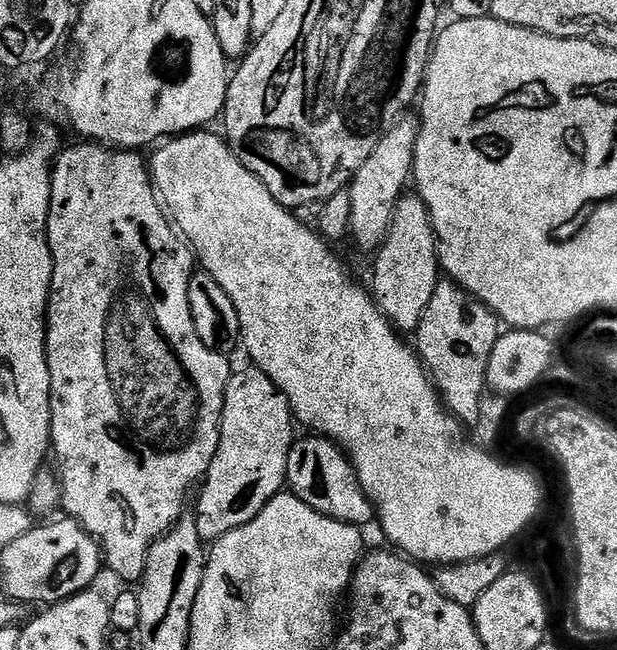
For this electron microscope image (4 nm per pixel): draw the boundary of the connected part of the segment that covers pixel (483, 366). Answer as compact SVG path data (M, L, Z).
M437 283L424 316L416 326L414 348L431 379L437 385L444 384L442 396L447 407L453 413L471 413L477 407L478 400L475 390L468 384L485 383L488 359L498 335L498 320L481 301L469 295L459 284L447 283Z

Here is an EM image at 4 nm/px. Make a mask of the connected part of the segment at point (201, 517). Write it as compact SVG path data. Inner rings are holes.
M248 366L245 372L233 371L228 377L224 391L224 409L220 415L220 441L212 461L208 464L208 474L202 481L204 489L196 504L196 532L207 542L215 542L230 530L246 526L276 496L286 484L288 473L288 452L294 443L294 417L288 401L278 392L271 380L255 366Z

